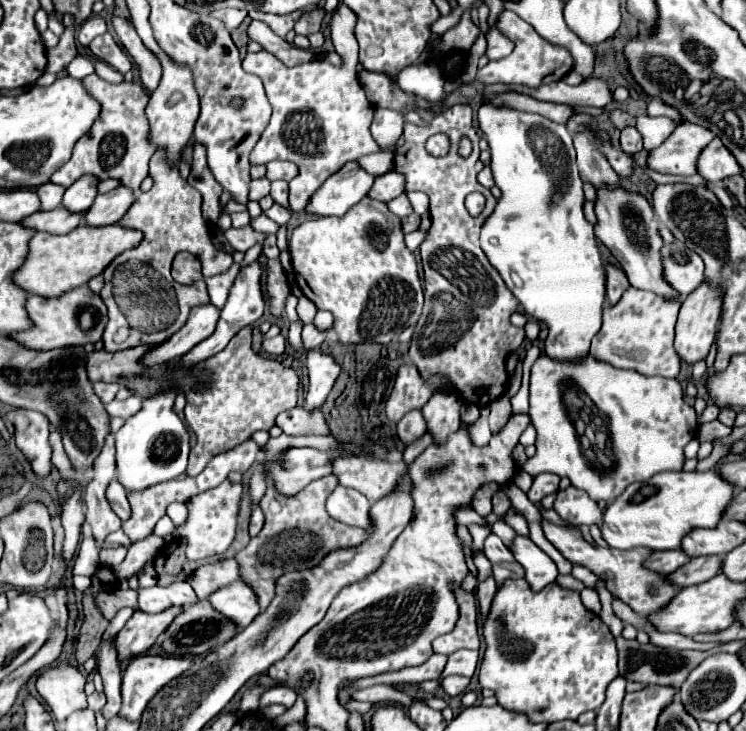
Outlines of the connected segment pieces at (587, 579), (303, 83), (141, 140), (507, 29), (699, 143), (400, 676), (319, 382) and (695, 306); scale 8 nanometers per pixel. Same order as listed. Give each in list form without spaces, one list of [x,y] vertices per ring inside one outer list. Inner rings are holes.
[[[573,564],[573,572],[571,572],[577,580],[581,580],[585,586],[591,586],[591,588],[595,588],[595,582],[597,582],[597,578],[595,578],[595,574],[589,570],[589,568],[585,568],[585,566],[581,566],[581,564]]]
[[[339,2],[339,8],[330,18],[329,29],[332,43],[337,44],[337,54],[343,58],[341,68],[335,68],[325,60],[313,60],[309,64],[285,68],[273,54],[265,50],[247,54],[243,60],[243,70],[257,74],[263,80],[265,94],[273,108],[267,128],[250,154],[250,162],[259,165],[275,159],[297,164],[299,174],[289,182],[289,208],[293,212],[301,212],[311,194],[347,162],[379,150],[369,132],[375,106],[367,100],[357,78],[359,45],[353,32],[355,24],[355,12]]]
[[[97,74],[85,76],[81,84],[101,104],[101,112],[99,112],[99,118],[93,122],[91,130],[75,142],[71,160],[51,176],[53,184],[61,184],[67,188],[81,176],[89,174],[89,176],[95,176],[97,180],[117,178],[121,186],[131,188],[137,194],[141,182],[149,176],[147,164],[155,152],[153,146],[149,146],[147,142],[147,128],[149,128],[145,118],[145,106],[149,100],[147,90],[137,82],[111,84],[99,78]]]
[[[503,10],[497,16],[495,26],[497,26],[497,30],[503,36],[507,36],[515,44],[515,48],[513,48],[513,52],[509,56],[501,58],[501,60],[489,61],[487,66],[479,68],[477,74],[475,74],[475,82],[477,84],[481,84],[481,86],[505,84],[505,86],[537,88],[541,84],[549,84],[549,82],[561,80],[571,70],[573,60],[571,60],[569,52],[565,48],[561,48],[561,46],[553,46],[551,42],[545,42],[537,32],[533,32],[533,26],[529,26],[523,18],[519,18],[511,10]]]
[[[681,122],[675,132],[647,156],[647,170],[661,174],[691,176],[695,174],[697,154],[715,138],[715,134],[703,126]]]
[[[433,654],[425,664],[417,666],[417,668],[403,668],[399,672],[391,672],[391,684],[397,684],[397,682],[425,682],[425,680],[433,680],[433,678],[437,678],[443,672],[445,662],[447,662],[447,656]]]
[[[291,324],[289,326],[289,336],[287,336],[291,348],[299,352],[305,358],[305,366],[309,372],[309,390],[305,396],[305,406],[311,408],[321,408],[325,402],[327,394],[331,392],[341,368],[335,364],[335,360],[321,352],[321,350],[307,350],[301,342],[301,324]]]
[[[705,282],[683,300],[681,310],[679,310],[677,328],[675,328],[675,352],[679,354],[683,362],[697,364],[699,360],[707,358],[713,346],[713,340],[715,340],[719,312],[721,312],[721,302],[717,302],[717,290],[709,290]]]

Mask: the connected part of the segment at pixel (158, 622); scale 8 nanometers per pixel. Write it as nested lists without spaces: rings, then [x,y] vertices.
[[[169,608],[161,614],[145,614],[135,612],[129,622],[121,628],[121,632],[113,638],[113,646],[117,650],[119,662],[131,660],[143,652],[147,652],[159,634],[163,634],[165,626],[181,612],[181,608]]]

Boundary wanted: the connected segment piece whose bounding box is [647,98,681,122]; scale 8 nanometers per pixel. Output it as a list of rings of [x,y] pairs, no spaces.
[[[657,98],[649,100],[649,104],[647,104],[647,114],[649,114],[649,116],[669,116],[669,118],[681,122],[681,116],[677,114],[677,110],[673,110],[671,106],[665,106],[665,104],[657,102]]]

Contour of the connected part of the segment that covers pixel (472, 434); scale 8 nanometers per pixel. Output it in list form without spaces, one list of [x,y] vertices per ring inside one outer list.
[[[489,406],[481,408],[481,418],[475,424],[463,424],[465,430],[469,430],[469,438],[475,446],[487,446],[487,442],[491,440],[491,430],[489,430]]]

